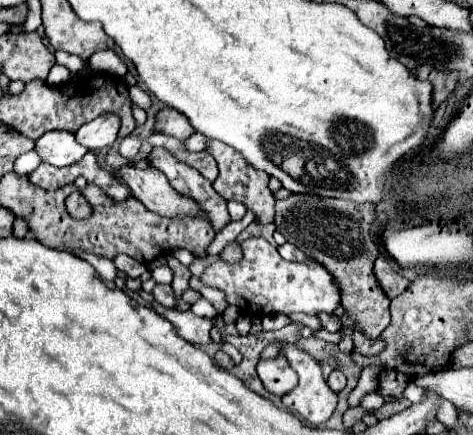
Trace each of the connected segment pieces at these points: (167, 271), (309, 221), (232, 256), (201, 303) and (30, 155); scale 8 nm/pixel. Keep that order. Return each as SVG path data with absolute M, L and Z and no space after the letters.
M160 265L160 267L156 267L152 271L152 279L156 283L172 283L172 277L174 277L174 273L172 273L172 269L168 265Z
M290 195L284 201L276 201L276 229L288 243L296 245L310 259L322 263L338 281L342 289L342 307L354 321L354 327L370 339L390 323L390 299L380 289L372 265L378 257L378 247L370 235L370 227L376 221L374 205L358 205L344 199L326 199L320 195Z
M236 241L234 243L228 243L222 249L222 253L220 253L220 259L222 261L228 261L228 263L236 263L236 261L240 261L240 257L242 257L242 249L240 249L240 245Z
M203 297L200 300L198 300L196 303L194 303L191 306L190 310L194 314L202 317L206 316L209 318L213 318L216 317L218 314L213 305Z
M28 151L28 153L24 153L24 155L20 155L20 157L16 159L14 171L22 177L22 175L32 173L38 165L40 165L40 157L38 157L38 153L36 153L36 151Z

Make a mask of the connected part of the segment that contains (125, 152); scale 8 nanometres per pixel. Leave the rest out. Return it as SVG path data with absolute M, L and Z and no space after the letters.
M136 135L124 137L120 141L120 145L118 145L118 153L126 159L126 163L132 163L134 161L134 155L138 153L138 149L140 149L140 139Z

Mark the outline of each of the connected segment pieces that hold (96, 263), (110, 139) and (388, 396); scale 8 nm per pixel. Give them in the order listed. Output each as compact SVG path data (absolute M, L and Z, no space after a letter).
M76 251L76 257L88 261L88 263L100 273L100 277L102 277L104 281L114 281L114 279L116 279L116 267L114 267L114 263L112 263L110 259L104 259L104 257L94 255L94 253L90 255L90 253L86 253L86 251Z
M102 113L94 121L80 127L74 133L74 137L86 149L98 151L98 149L104 149L116 141L118 129L120 129L120 117L116 117L116 113Z
M388 373L380 379L378 393L384 397L384 401L398 401L402 399L402 393L408 385L408 379L402 373Z

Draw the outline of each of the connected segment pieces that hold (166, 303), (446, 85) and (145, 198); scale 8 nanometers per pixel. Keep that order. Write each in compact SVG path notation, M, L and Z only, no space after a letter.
M156 285L156 287L152 289L152 295L154 295L156 303L160 303L162 307L166 307L166 309L176 309L176 299L170 299L170 297L172 297L170 285Z
M422 65L420 69L414 69L418 79L426 79L434 85L434 107L438 107L446 97L454 91L456 85L456 73L440 73L428 65Z
M124 165L120 173L132 189L132 197L142 201L150 211L170 219L200 215L200 207L196 205L196 201L176 193L164 173L158 173L156 169L142 171L130 165Z

